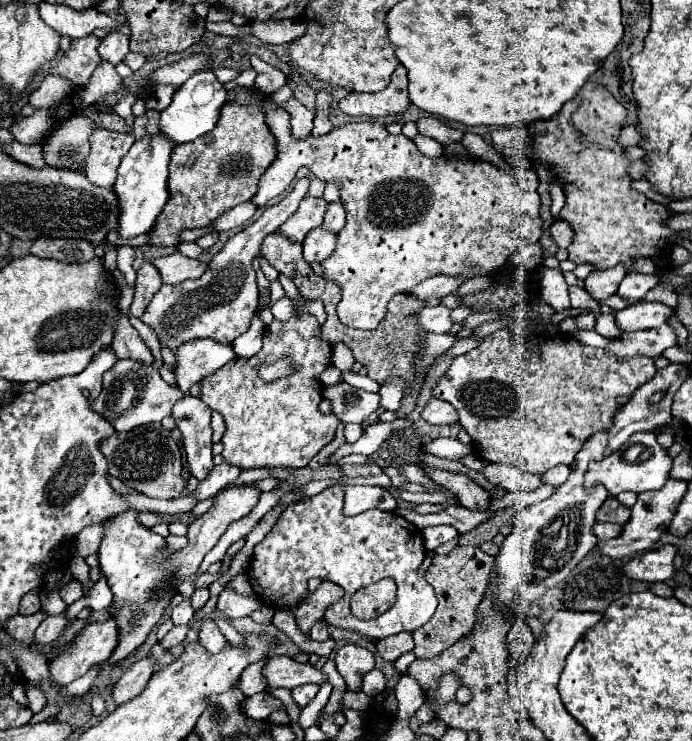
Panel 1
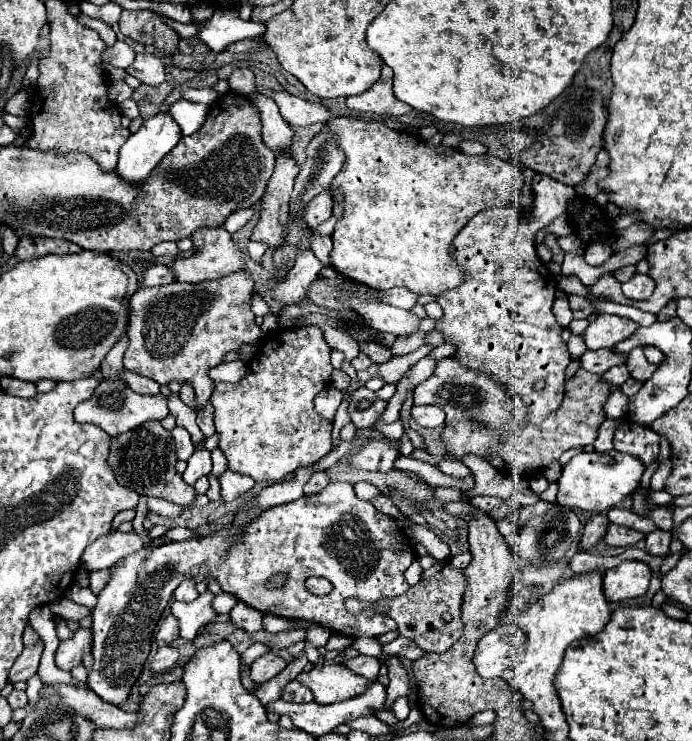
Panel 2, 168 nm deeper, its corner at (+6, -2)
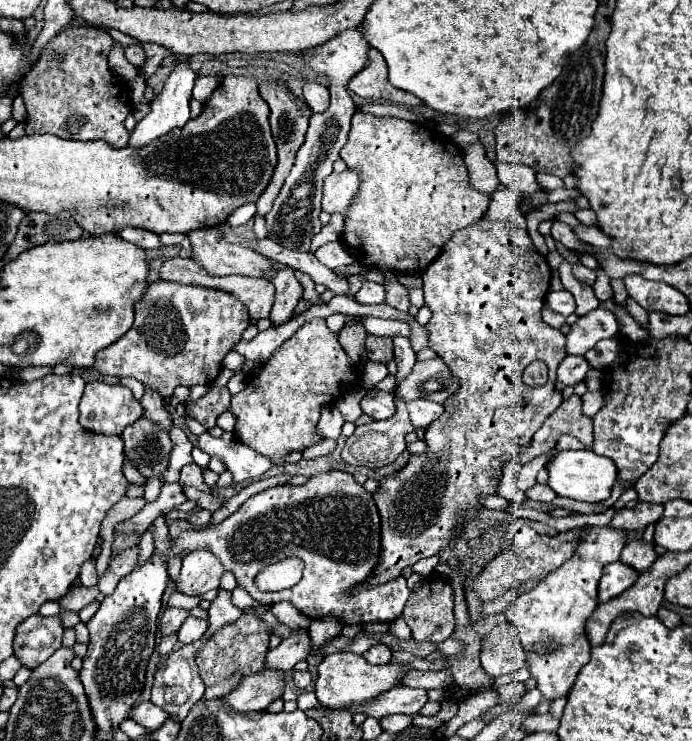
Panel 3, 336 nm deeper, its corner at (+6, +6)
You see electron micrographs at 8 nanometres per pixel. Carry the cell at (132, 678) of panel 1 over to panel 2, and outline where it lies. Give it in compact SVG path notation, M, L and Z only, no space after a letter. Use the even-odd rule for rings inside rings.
M160 647L152 659L154 671L168 671L178 663L178 649L174 647Z

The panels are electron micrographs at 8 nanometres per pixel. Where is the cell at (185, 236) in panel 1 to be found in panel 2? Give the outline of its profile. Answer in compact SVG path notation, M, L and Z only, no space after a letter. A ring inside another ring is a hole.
M224 227L198 229L193 233L191 239L196 248L194 255L188 259L176 259L170 265L174 269L178 281L200 283L200 281L210 281L210 279L222 279L230 273L246 269L246 259L242 255L242 251L238 249L238 245L232 241L230 233Z

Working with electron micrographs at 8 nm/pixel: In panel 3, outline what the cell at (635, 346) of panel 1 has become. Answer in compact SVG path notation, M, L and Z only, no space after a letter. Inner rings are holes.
M568 355L560 367L558 367L558 383L556 387L566 387L566 385L576 385L586 377L590 369L590 363L584 355Z

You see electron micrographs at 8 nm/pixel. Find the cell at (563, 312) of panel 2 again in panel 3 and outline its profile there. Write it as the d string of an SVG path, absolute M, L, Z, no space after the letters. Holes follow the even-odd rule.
M564 289L562 291L550 291L546 295L546 303L548 303L548 307L552 311L556 311L556 313L560 313L564 317L568 317L568 315L572 315L576 311L576 303L574 303L572 293L564 291Z

